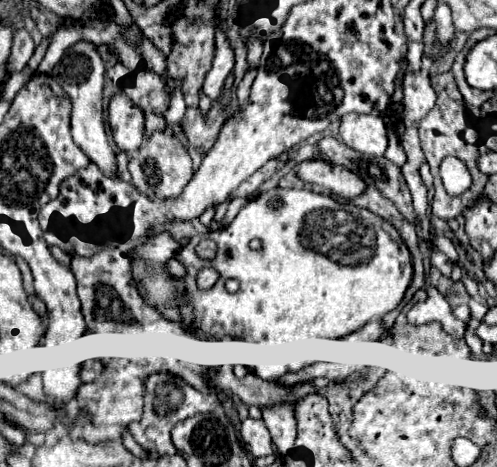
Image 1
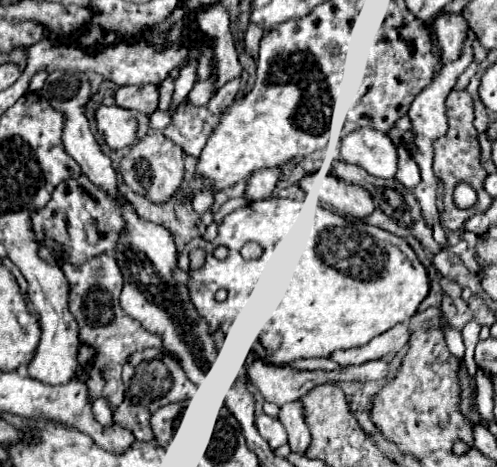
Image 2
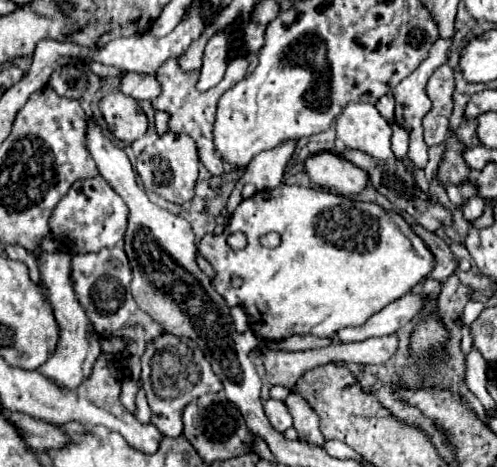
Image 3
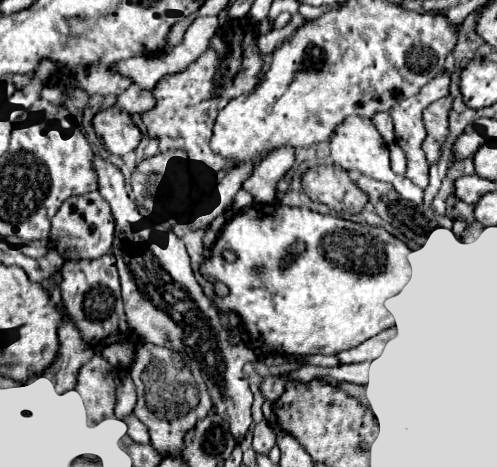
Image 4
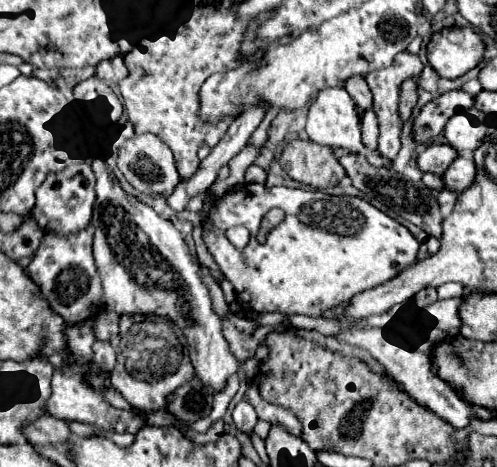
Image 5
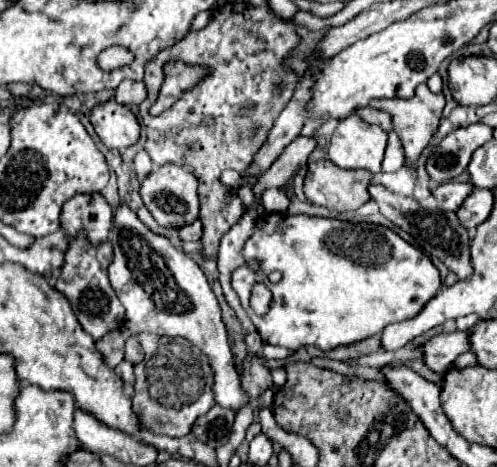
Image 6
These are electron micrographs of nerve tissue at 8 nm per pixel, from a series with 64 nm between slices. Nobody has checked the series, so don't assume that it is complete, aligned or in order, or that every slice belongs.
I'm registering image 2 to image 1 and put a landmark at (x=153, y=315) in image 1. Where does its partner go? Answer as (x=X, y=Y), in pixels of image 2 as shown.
(x=143, y=325)

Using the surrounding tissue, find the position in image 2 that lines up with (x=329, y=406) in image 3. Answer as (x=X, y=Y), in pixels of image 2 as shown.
(x=320, y=425)

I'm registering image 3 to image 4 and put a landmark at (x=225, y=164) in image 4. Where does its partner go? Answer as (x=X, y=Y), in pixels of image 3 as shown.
(x=231, y=152)

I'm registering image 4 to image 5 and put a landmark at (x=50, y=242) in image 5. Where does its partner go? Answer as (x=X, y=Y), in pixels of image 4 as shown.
(x=74, y=262)

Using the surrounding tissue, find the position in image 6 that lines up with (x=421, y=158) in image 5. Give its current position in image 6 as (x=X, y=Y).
(x=445, y=188)

